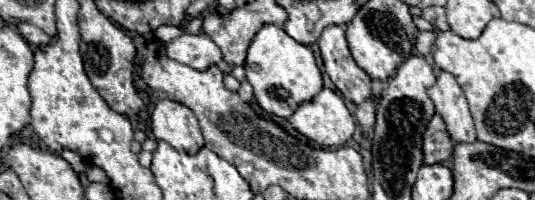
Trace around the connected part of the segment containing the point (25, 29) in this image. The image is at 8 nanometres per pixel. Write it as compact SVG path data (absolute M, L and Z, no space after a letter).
M20 22L18 24L18 32L22 34L22 38L34 46L42 46L42 44L48 44L50 38L40 30L36 28L34 24L28 24L28 22Z

